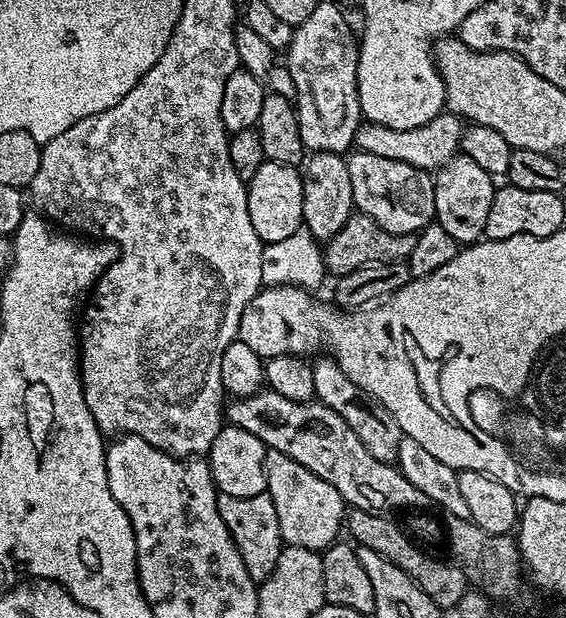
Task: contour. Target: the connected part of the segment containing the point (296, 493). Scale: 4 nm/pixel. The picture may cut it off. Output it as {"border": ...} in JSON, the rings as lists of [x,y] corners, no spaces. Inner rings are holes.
{"border":[[[268,449],[264,454],[264,466],[266,467],[266,479],[268,487],[266,492],[270,499],[274,499],[274,511],[278,511],[278,527],[280,528],[280,540],[284,545],[293,545],[294,547],[306,547],[323,551],[337,540],[336,537],[342,533],[342,526],[346,521],[345,501],[325,479],[308,470],[302,463],[296,462],[281,451]]]}

